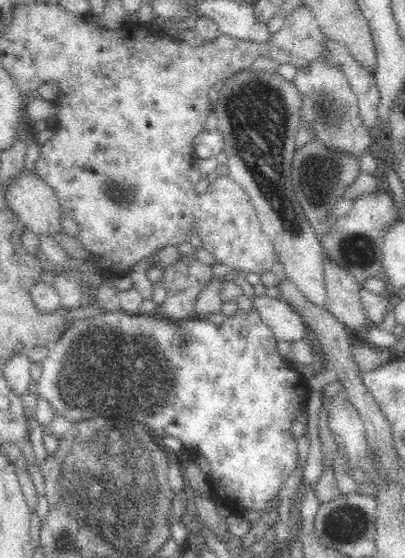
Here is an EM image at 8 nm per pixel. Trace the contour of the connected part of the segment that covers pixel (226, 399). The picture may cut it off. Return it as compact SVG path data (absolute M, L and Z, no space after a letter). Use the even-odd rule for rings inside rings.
M112 306L108 313L97 313L91 317L73 321L52 344L46 357L41 360L42 375L37 382L38 394L45 399L56 415L64 416L69 422L77 423L92 418L111 418L111 416L129 416L141 422L152 434L179 438L185 446L185 452L206 456L210 463L209 479L213 488L212 495L226 506L241 506L259 514L269 512L271 502L279 498L279 492L295 470L298 460L298 446L295 437L290 433L290 422L303 417L306 398L309 392L308 379L301 377L294 366L283 364L281 355L275 347L275 336L271 329L260 319L259 313L252 308L249 312L238 311L236 317L222 320L219 326L207 318L187 318L176 321L157 316L129 316L117 307Z

